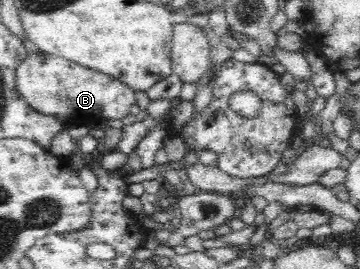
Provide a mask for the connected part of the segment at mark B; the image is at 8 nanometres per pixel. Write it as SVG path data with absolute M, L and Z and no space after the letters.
M29 52L21 62L16 71L16 90L31 109L51 115L68 127L85 124L97 128L104 118L121 120L130 114L131 107L136 104L136 92L123 82L43 52Z

